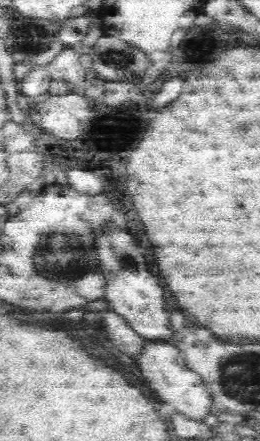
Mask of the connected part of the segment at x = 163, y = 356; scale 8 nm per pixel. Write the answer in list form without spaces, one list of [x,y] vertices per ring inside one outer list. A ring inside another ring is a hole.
[[[147,341],[141,357],[133,360],[147,385],[157,393],[159,402],[166,402],[177,414],[184,415],[193,421],[205,421],[205,417],[212,413],[211,392],[209,386],[201,380],[197,372],[185,365],[180,351],[170,342]]]

